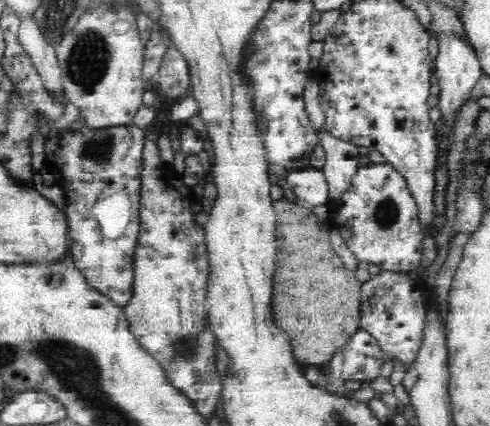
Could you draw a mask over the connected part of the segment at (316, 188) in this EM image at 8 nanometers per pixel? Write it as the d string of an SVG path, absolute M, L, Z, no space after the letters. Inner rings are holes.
M314 167L296 169L287 175L287 188L296 196L296 201L312 209L330 201L329 183L323 170Z

